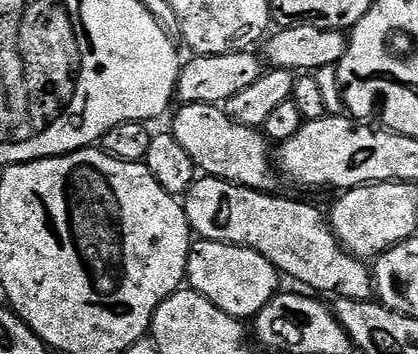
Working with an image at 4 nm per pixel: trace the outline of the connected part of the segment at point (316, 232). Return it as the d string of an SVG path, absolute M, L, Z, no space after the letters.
M200 177L186 192L184 206L186 220L195 236L211 243L250 247L283 276L291 275L296 282L311 287L306 288L311 292L334 299L370 299L374 295L371 268L343 249L327 216L323 212L321 215L310 203L281 199L278 193L254 191L226 179Z

